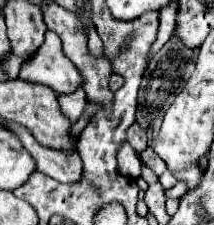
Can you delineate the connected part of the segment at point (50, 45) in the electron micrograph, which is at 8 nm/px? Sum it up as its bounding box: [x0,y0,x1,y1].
[19,31,81,93]

